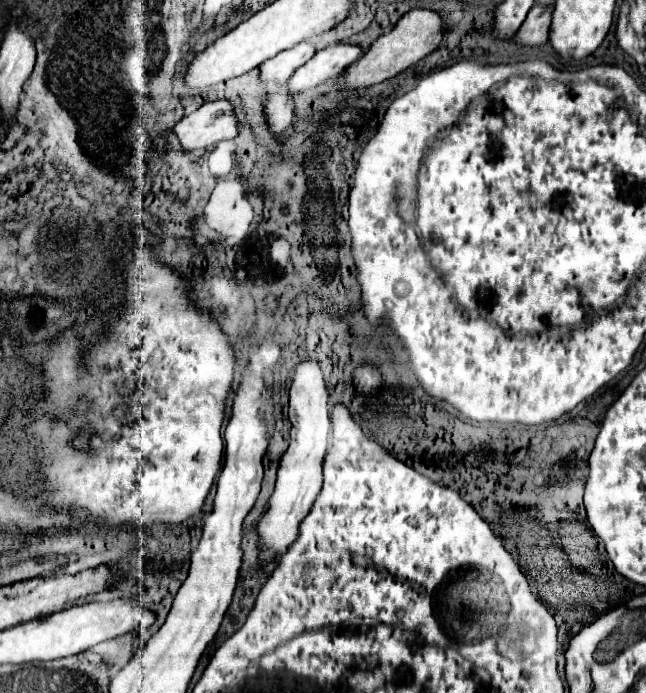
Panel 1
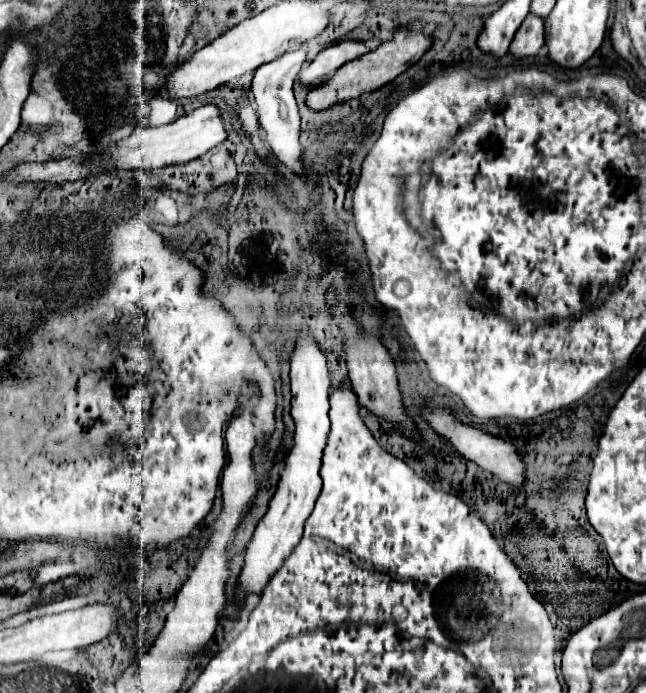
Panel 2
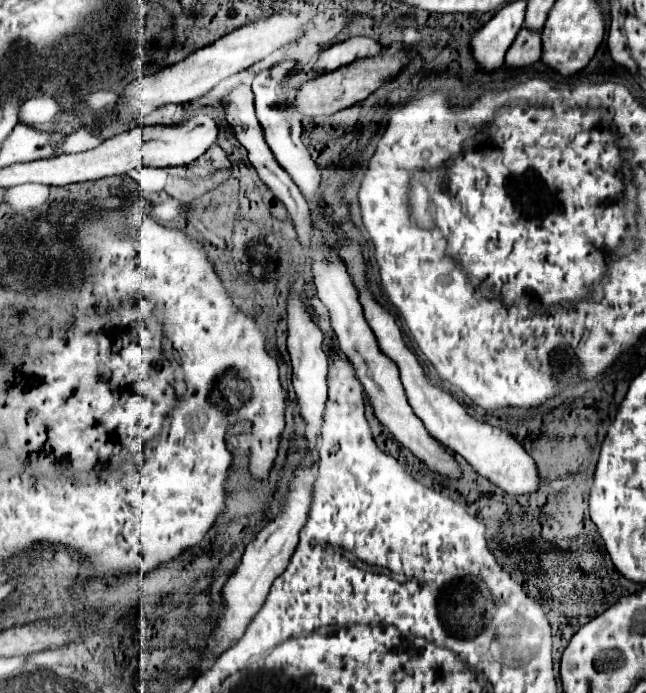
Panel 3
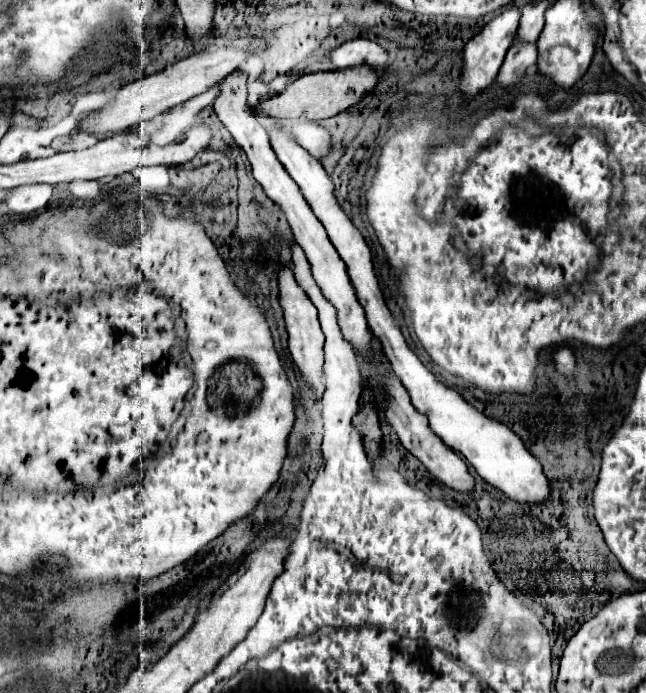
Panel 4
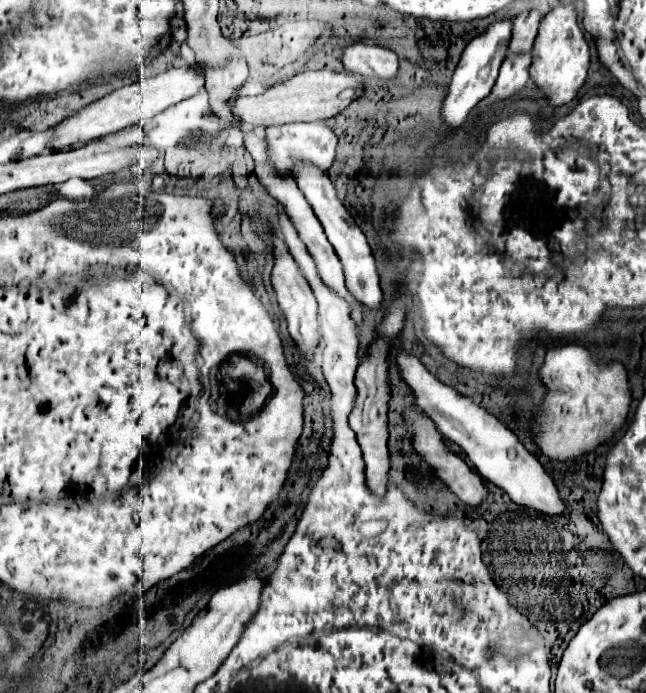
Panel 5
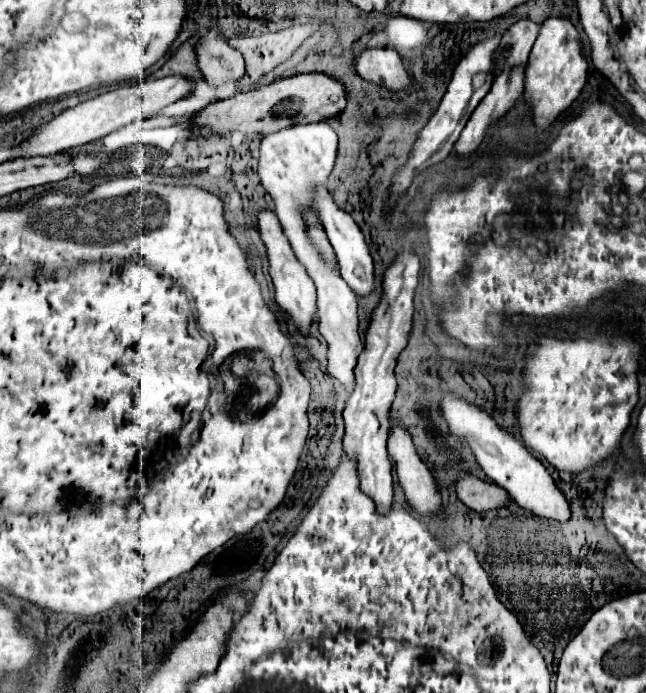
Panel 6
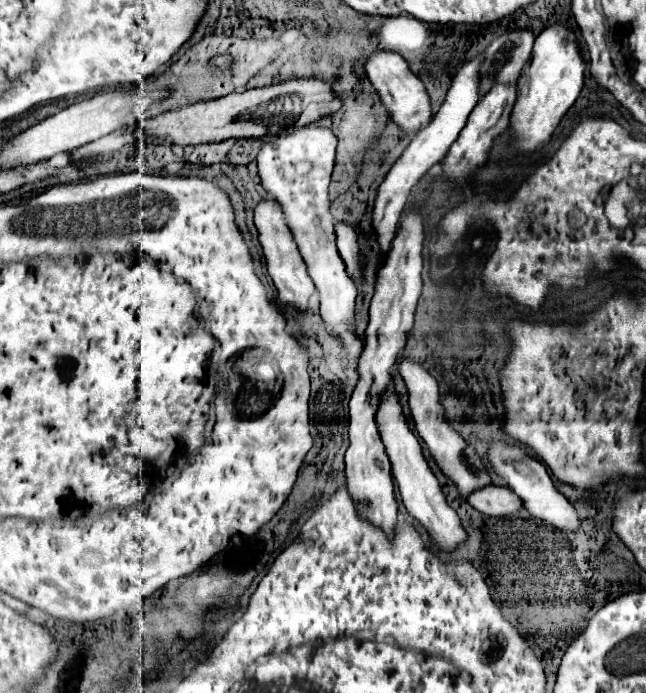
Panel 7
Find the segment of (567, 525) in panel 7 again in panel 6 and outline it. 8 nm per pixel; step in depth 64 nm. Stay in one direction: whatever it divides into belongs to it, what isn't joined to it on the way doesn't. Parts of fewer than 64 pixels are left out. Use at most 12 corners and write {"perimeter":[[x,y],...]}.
{"perimeter":[[442,394],[450,432],[538,518],[570,506],[536,456],[484,410]]}

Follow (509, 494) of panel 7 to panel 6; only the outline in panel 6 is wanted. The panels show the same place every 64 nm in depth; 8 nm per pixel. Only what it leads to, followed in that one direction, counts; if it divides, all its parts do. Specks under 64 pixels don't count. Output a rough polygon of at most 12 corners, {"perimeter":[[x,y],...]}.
{"perimeter":[[466,470],[458,498],[476,512],[506,508],[512,498]]}

